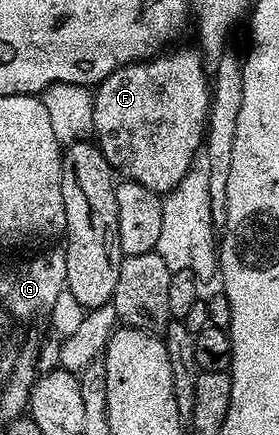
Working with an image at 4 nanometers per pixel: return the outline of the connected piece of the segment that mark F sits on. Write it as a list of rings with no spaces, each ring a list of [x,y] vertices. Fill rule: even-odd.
[[[196,47],[193,48],[177,48],[174,52],[165,50],[144,62],[129,64],[126,68],[115,70],[108,78],[96,85],[95,88],[95,95],[93,97],[92,135],[95,137],[97,147],[101,149],[101,152],[107,158],[107,162],[113,167],[114,173],[116,173],[118,177],[139,182],[143,186],[150,188],[152,192],[158,194],[170,192],[170,190],[183,179],[187,174],[187,170],[192,168],[195,161],[198,159],[199,149],[206,139],[206,124],[209,121],[210,110],[211,80],[207,72],[205,76],[204,62],[206,63],[206,61],[203,59],[202,53],[198,51]]]

